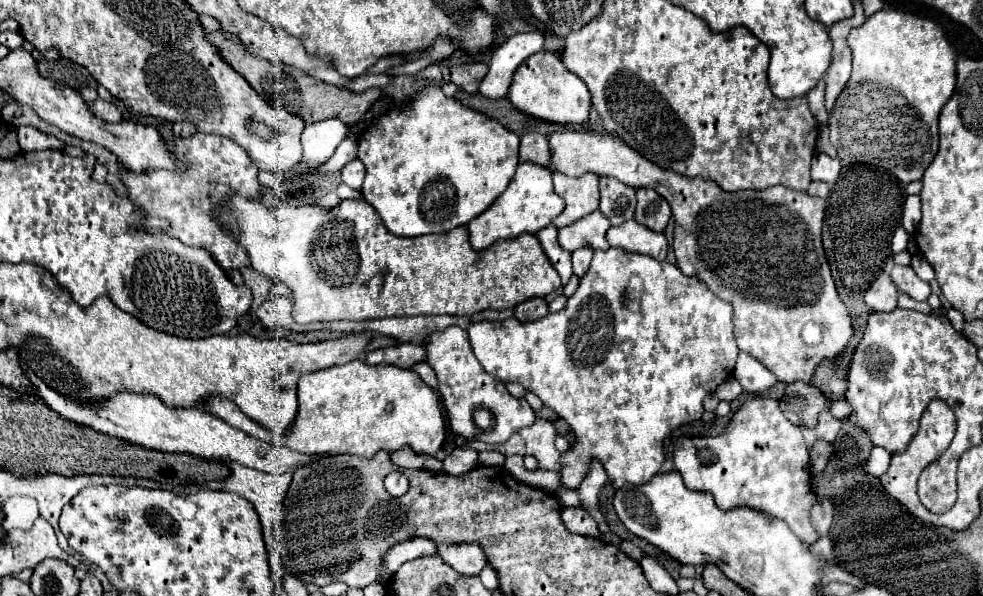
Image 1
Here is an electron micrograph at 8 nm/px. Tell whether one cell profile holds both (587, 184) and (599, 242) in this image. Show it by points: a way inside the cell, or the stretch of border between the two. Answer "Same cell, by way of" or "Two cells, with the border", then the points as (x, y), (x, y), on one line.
Two cells, with the border (558, 229), (569, 226), (569, 224), (573, 224), (573, 222), (588, 216), (591, 212), (598, 209)

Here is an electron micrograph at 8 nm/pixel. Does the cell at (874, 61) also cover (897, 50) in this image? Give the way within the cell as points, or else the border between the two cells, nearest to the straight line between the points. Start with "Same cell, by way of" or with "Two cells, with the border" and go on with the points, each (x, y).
Same cell, by way of (884, 48)

